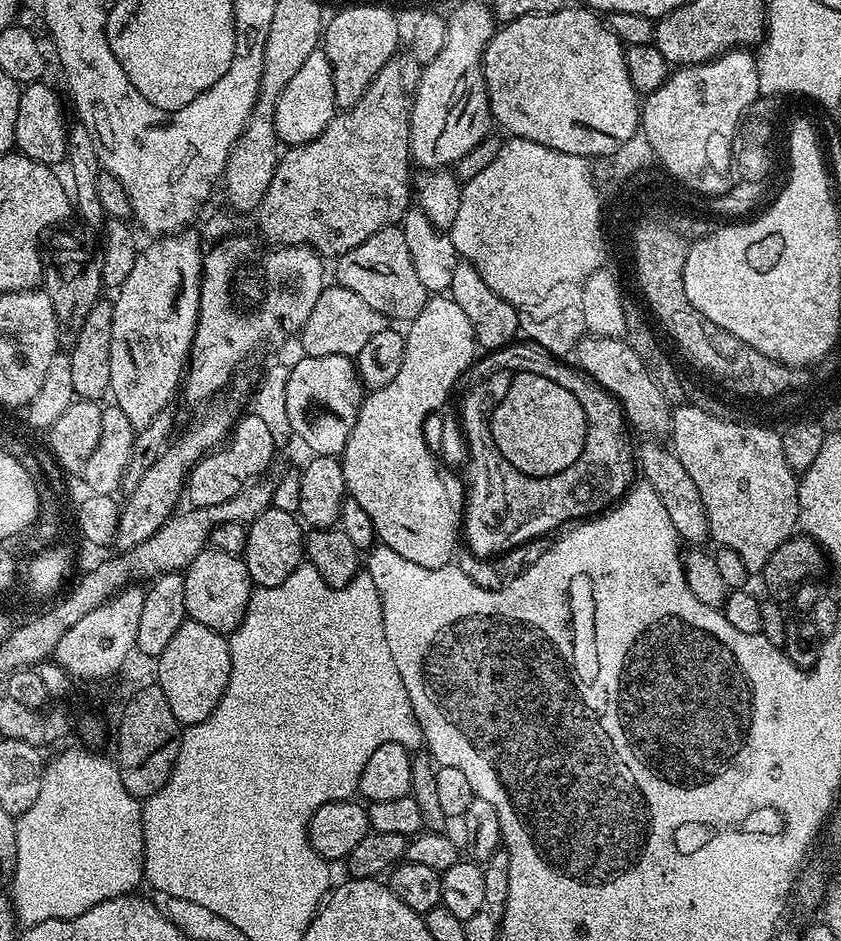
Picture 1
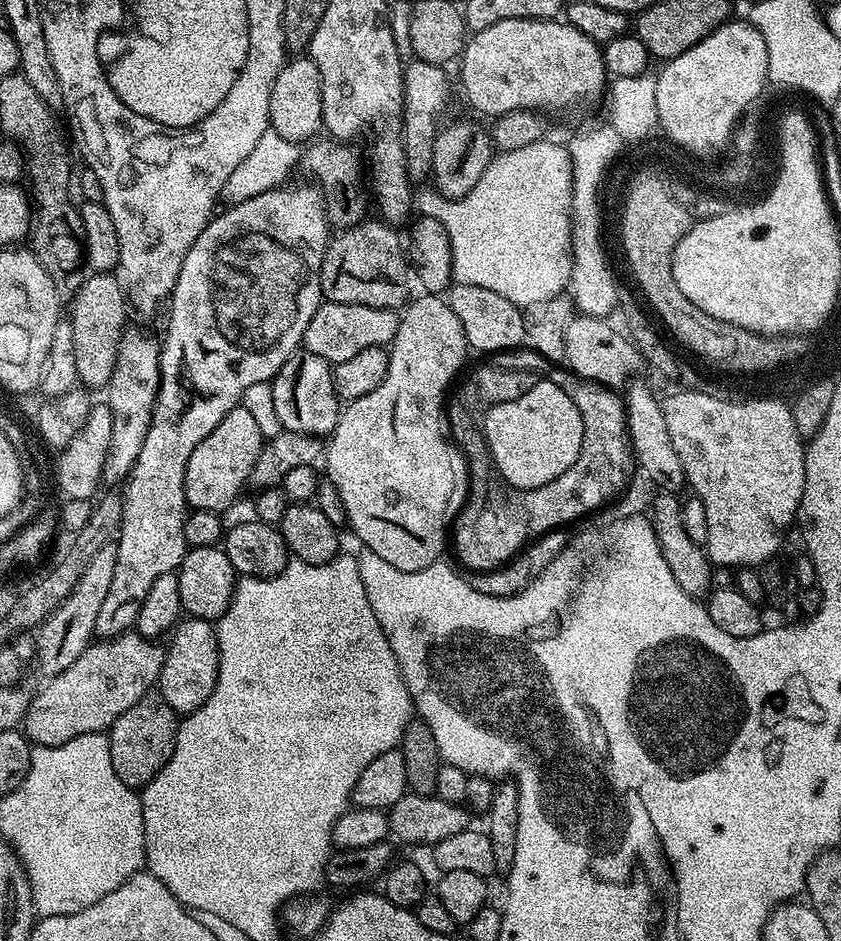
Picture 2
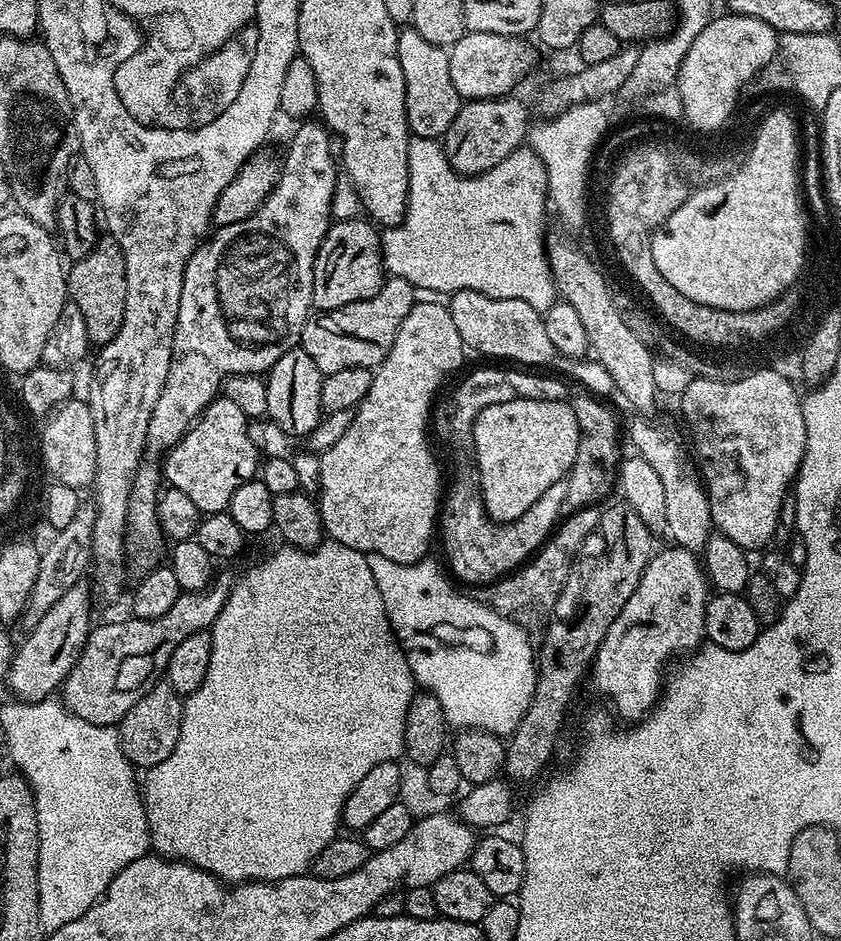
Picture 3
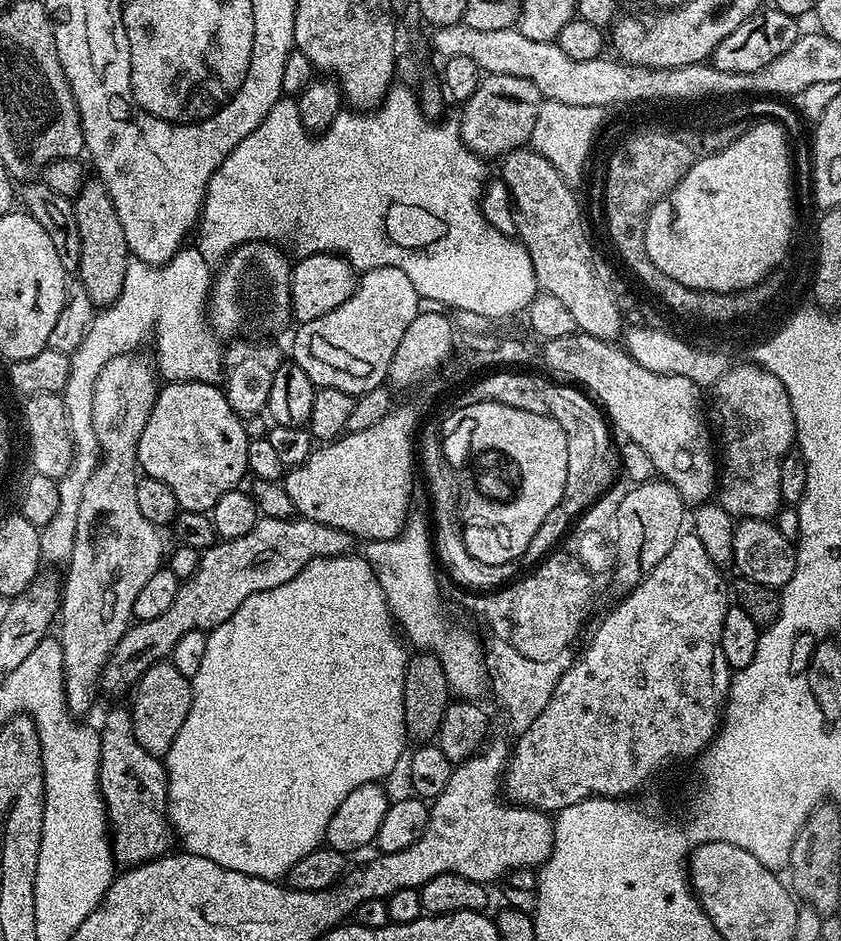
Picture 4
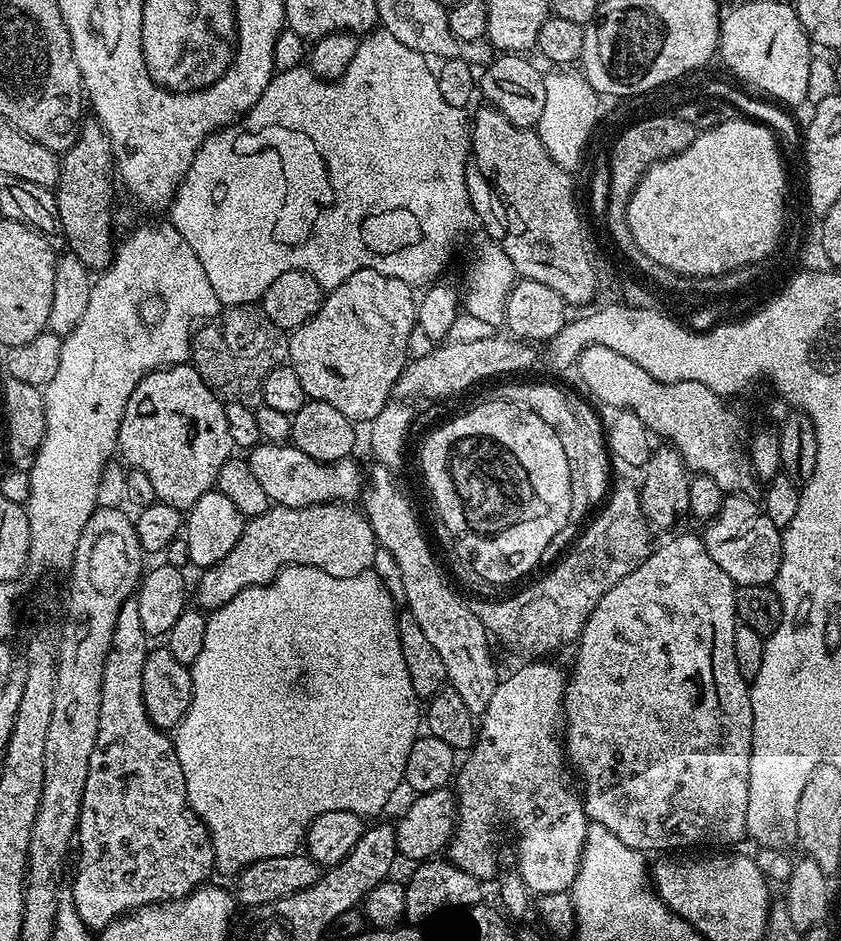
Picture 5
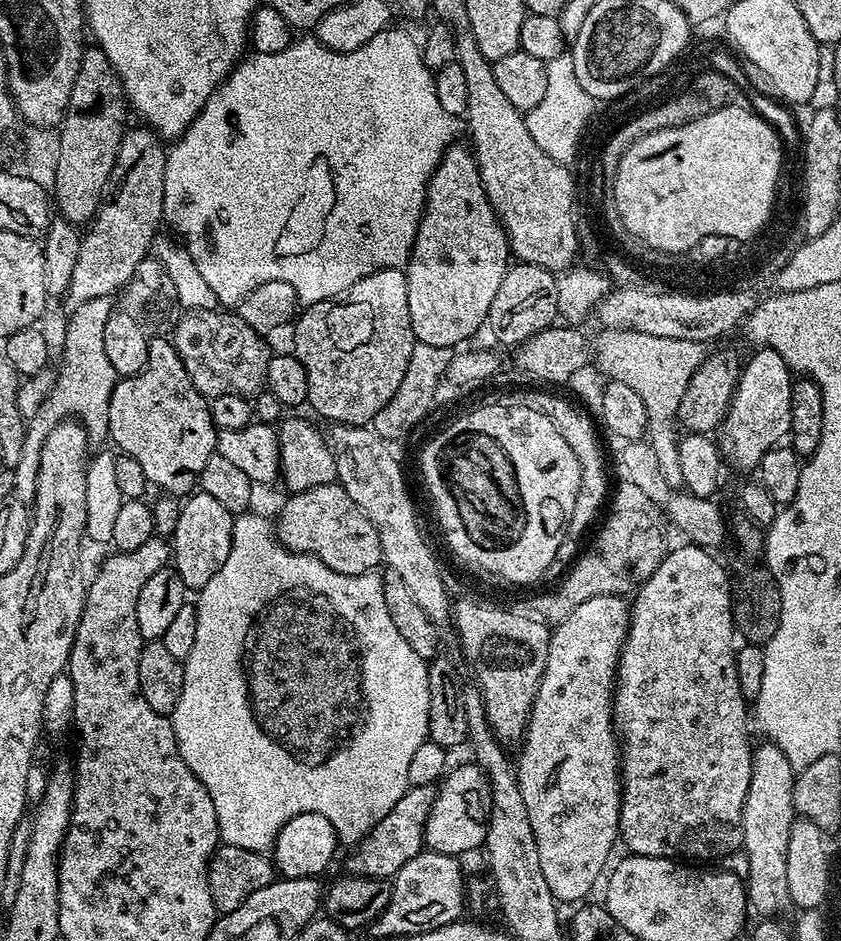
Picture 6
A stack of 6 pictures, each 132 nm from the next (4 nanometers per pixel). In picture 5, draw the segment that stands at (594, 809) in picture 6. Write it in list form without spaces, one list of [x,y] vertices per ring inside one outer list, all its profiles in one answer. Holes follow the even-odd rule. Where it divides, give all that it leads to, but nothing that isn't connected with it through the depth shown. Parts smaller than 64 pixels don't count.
[[[524,662],[517,672],[497,683],[490,706],[479,717],[476,742],[467,753],[468,761],[459,765],[454,776],[456,798],[456,831],[448,841],[447,859],[454,866],[474,874],[482,882],[496,872],[496,823],[500,816],[512,820],[512,828],[520,839],[520,868],[518,874],[532,894],[554,894],[571,889],[580,869],[582,850],[586,842],[588,816],[584,813],[584,801],[579,791],[572,792],[564,777],[566,748],[562,743],[562,725],[566,720],[564,689],[566,672],[552,662]]]

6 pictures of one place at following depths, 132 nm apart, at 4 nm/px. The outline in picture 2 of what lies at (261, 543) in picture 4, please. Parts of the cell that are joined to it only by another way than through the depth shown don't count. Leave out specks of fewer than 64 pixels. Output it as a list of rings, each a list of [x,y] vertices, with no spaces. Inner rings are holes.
[[[134,630],[90,643],[75,662],[31,697],[22,723],[24,735],[33,745],[49,748],[86,734],[107,733],[134,702],[157,687],[164,654],[165,649],[157,641],[147,640]]]

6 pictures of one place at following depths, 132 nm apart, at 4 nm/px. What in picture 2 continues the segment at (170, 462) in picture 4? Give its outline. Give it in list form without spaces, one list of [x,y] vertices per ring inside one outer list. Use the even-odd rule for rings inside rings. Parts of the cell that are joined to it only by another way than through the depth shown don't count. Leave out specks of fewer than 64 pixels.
[[[238,406],[194,446],[190,462],[186,462],[184,475],[184,498],[189,509],[210,510],[223,513],[240,496],[248,484],[248,475],[256,469],[258,454],[262,450],[265,436],[254,422],[253,415]]]

